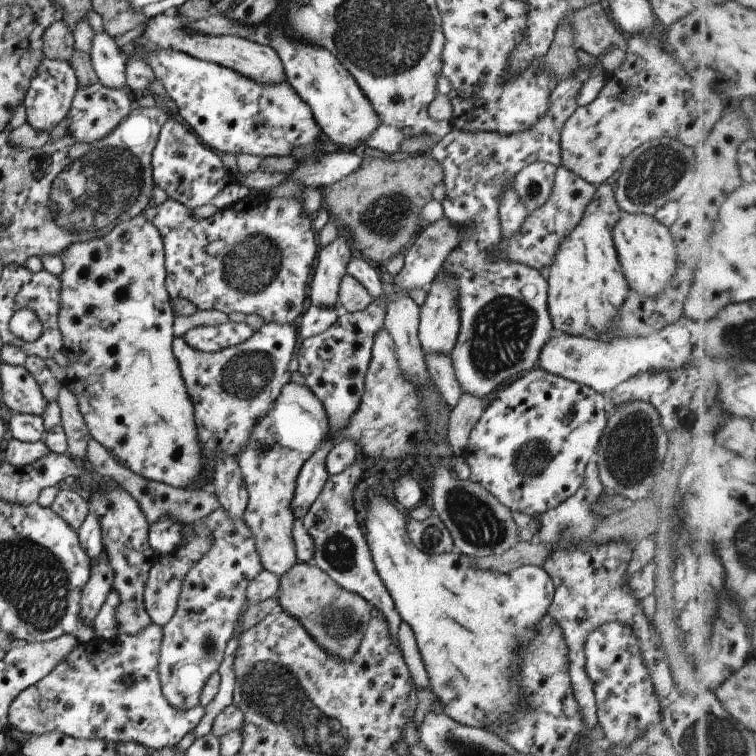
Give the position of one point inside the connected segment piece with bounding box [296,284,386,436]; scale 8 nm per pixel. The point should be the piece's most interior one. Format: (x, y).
(334, 363)

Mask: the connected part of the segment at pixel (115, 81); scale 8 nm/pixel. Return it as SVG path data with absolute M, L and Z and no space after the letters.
M94 33L94 38L92 38L92 48L90 48L90 56L92 58L92 68L96 70L96 74L99 81L106 86L106 88L114 88L114 90L127 90L130 94L128 84L126 84L126 64L122 58L121 49L116 44L113 36L108 33L96 34Z

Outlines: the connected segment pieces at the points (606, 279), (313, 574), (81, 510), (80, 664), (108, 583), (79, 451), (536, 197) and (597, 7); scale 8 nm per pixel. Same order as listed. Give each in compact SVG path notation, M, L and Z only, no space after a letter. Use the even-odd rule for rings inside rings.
M599 184L580 224L560 244L547 281L548 312L555 331L608 342L619 338L620 308L630 292L612 238L621 214L612 186Z
M297 562L288 572L284 572L279 578L276 597L279 608L286 614L294 616L326 654L330 654L330 656L334 656L336 660L342 660L342 662L348 662L356 654L356 650L358 650L358 646L360 646L360 642L364 638L366 628L368 628L368 624L370 624L370 620L374 616L374 608L365 598L338 586L326 572L312 563Z
M59 490L50 508L62 517L73 529L80 530L88 514L88 501L74 490Z
M152 623L150 626L146 626L144 630L140 630L138 634L134 634L134 636L132 636L132 634L117 634L109 639L98 638L95 636L92 640L89 640L86 643L79 643L79 645L76 646L76 648L74 648L74 650L72 650L72 652L70 652L70 654L68 654L68 656L66 656L66 658L62 660L62 662L60 662L50 674L48 674L48 676L42 678L40 682L36 682L36 684L29 686L24 692L20 692L18 696L15 696L8 712L10 726L18 728L20 732L26 732L26 734L41 735L48 732L59 732L75 739L100 739L118 744L120 744L120 742L136 742L136 744L142 744L142 746L149 751L158 751L159 749L166 748L166 746L177 745L182 740L182 737L193 732L198 726L198 723L204 716L205 707L200 705L196 706L196 708L192 708L192 710L188 710L188 712L182 712L182 710L172 708L168 700L166 700L166 697L162 694L160 676L158 676L158 656L160 656L162 639L162 627Z
M106 549L102 550L102 556L94 560L94 568L90 571L90 580L82 591L80 606L80 620L86 626L93 626L96 616L100 614L100 609L106 602L108 593L113 589L114 570L110 566L110 560L106 556Z
M65 383L58 394L58 406L61 412L61 425L66 432L66 440L68 440L67 451L71 456L70 458L82 460L87 456L87 446L91 436L80 410L78 410L78 400L65 387Z
M536 161L516 174L514 190L528 212L534 212L546 204L552 194L556 171L557 167L553 164Z
M600 3L572 12L571 16L576 49L580 48L598 59L613 48L627 51L627 37L607 18Z

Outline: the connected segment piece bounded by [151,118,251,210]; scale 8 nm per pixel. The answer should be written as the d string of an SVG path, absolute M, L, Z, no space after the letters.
M166 120L160 130L158 144L152 151L151 166L155 186L165 190L168 199L181 202L186 208L212 204L219 210L230 209L238 200L251 194L246 186L232 185L232 178L226 173L219 153L192 134L183 121Z

